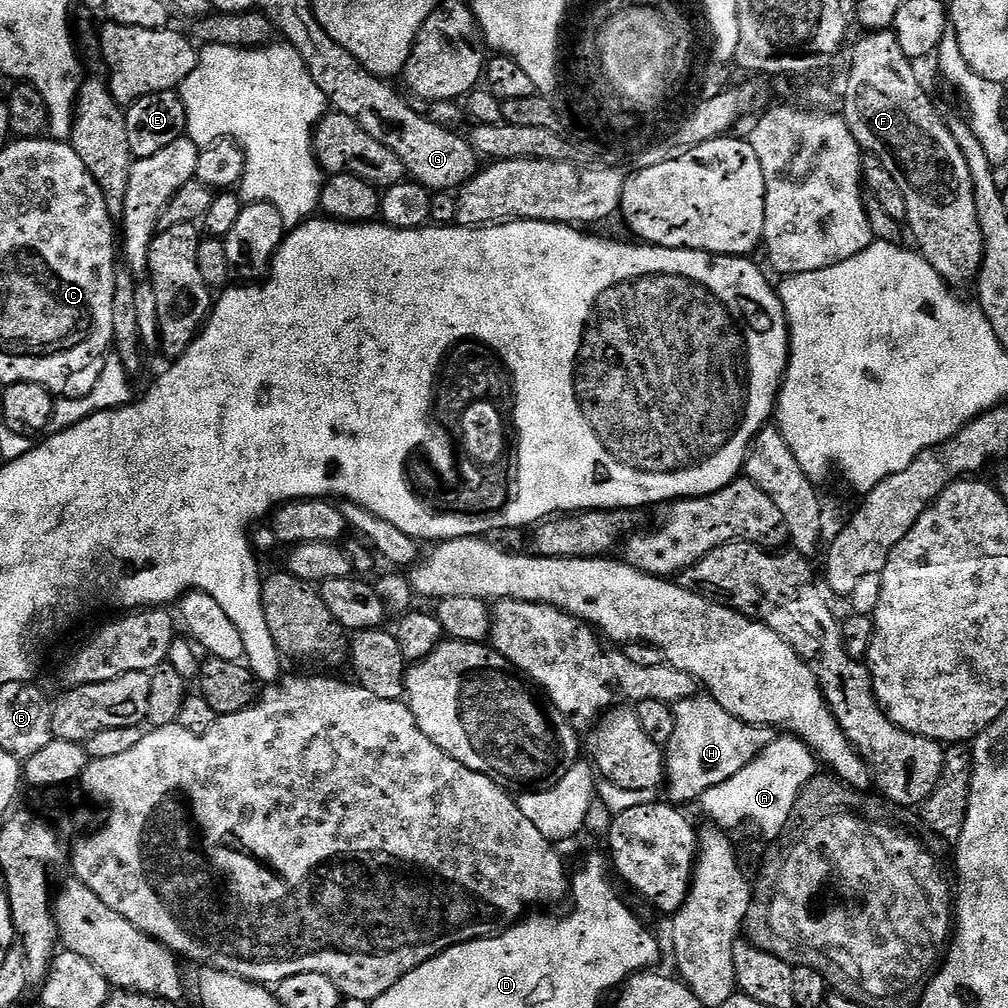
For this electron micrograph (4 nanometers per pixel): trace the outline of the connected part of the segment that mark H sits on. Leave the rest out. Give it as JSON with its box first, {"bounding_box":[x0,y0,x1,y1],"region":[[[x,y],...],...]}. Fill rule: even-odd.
{"bounding_box":[663,694,774,806],"region":[[[707,694],[688,696],[672,704],[674,732],[670,742],[663,749],[666,787],[673,805],[684,806],[687,800],[699,801],[710,786],[734,778],[742,766],[750,766],[774,738],[773,729],[743,724],[734,718],[718,702]]]}

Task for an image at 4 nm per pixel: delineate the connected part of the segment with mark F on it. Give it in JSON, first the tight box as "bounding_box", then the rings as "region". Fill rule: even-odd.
{"bounding_box":[842,31,984,290],"region":[[[895,31],[868,32],[856,44],[852,52],[852,69],[848,72],[848,85],[842,88],[842,115],[850,126],[854,138],[865,153],[877,156],[894,174],[894,182],[902,186],[906,194],[907,227],[912,227],[915,247],[934,270],[953,289],[960,290],[963,284],[971,285],[980,272],[984,257],[984,239],[978,226],[978,214],[974,210],[974,182],[970,178],[970,166],[954,142],[945,117],[936,113],[930,97],[924,93],[916,77],[913,61],[902,50]]]}

